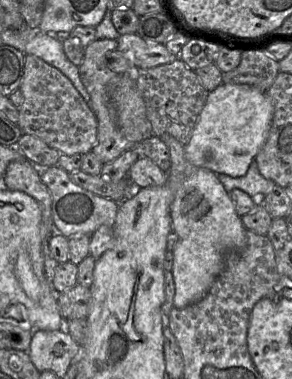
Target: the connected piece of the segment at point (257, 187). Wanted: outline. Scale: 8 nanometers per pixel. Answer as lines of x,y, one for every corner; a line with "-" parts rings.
255,159
251,162
247,173
242,177
231,177
225,174
217,174
217,176
227,192
236,188
241,189
254,199
262,199
276,185
260,174

